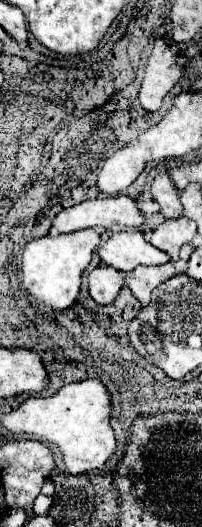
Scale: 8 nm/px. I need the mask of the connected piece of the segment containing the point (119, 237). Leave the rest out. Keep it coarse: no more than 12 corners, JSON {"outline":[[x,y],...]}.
{"outline":[[116,232],[98,254],[106,266],[132,272],[160,266],[168,254],[142,232]]}

